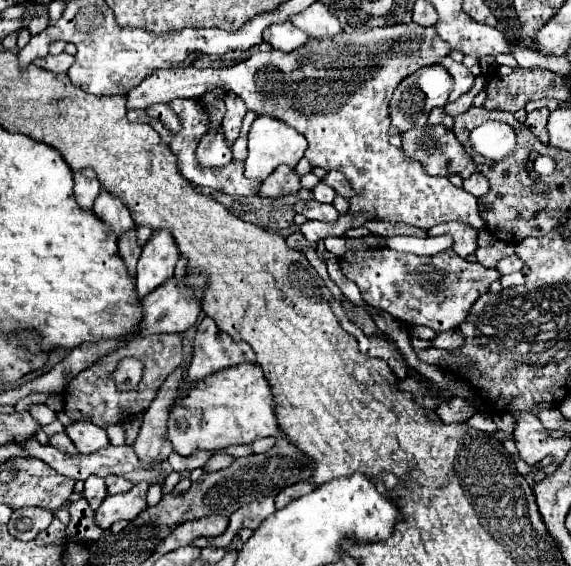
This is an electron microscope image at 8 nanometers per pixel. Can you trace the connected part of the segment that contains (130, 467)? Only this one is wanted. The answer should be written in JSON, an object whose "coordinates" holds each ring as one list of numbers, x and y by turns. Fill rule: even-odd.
{"coordinates":[[30,437,26,441,22,441,22,445,28,449,28,457,36,457,44,463,48,463,54,471,58,471,60,475,64,477,70,477,70,479,82,479,86,481,90,475,98,475,98,477,106,477,110,473,114,475,120,475,124,479,130,479,130,481,150,481,150,489,148,489,148,505,156,505,158,499,162,499,162,481,158,481,158,475,162,473,162,467,160,463,154,463,150,467,142,467,142,461,138,459,136,451,132,445,120,445,120,447,114,447,110,445,108,449,104,451,96,451,96,453,90,453,90,455,68,455,68,453,62,453,58,449,54,449,52,445,40,445,36,441,36,437]]}

